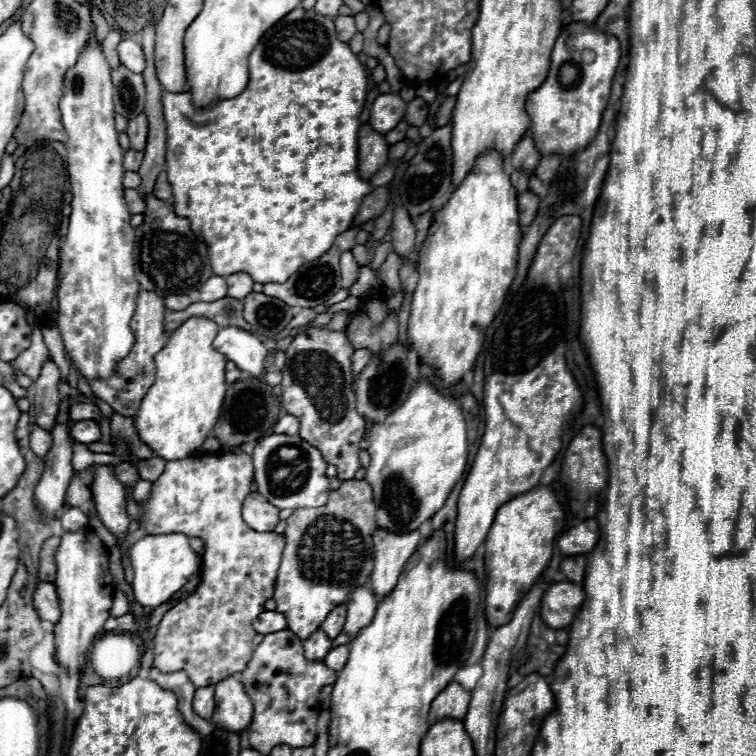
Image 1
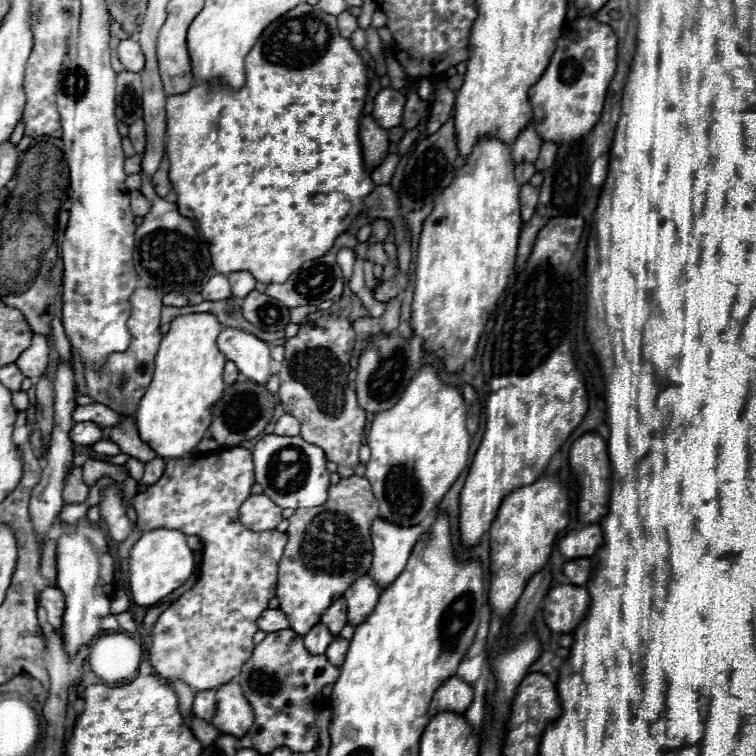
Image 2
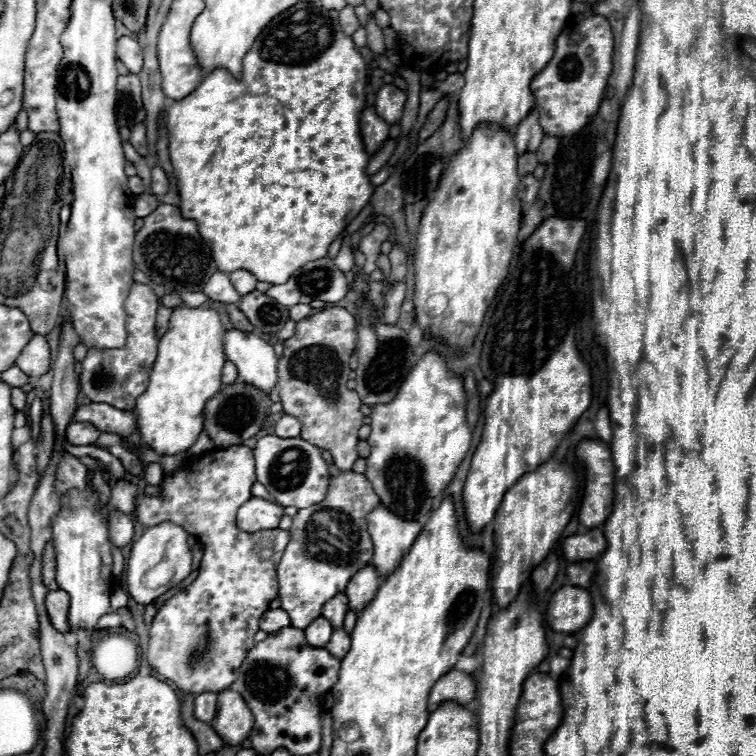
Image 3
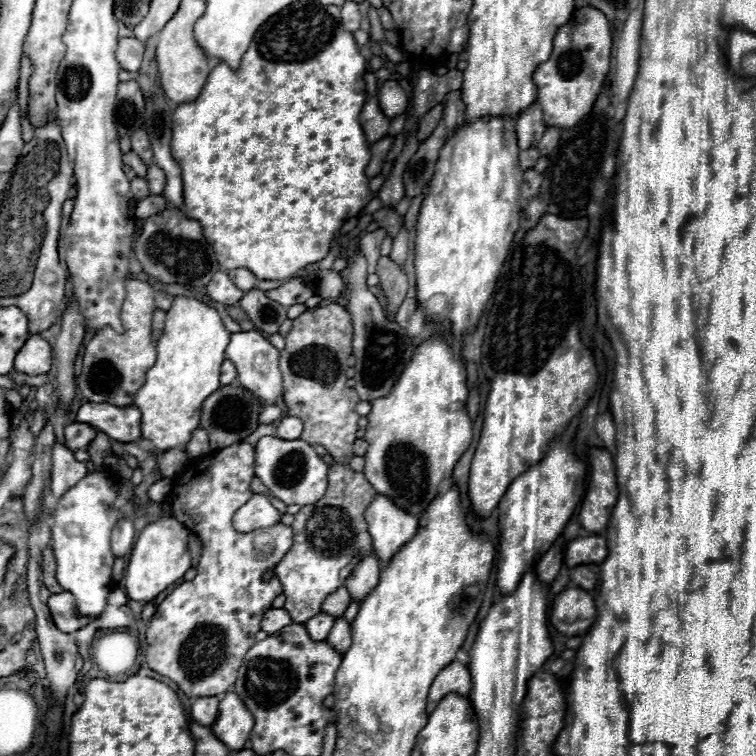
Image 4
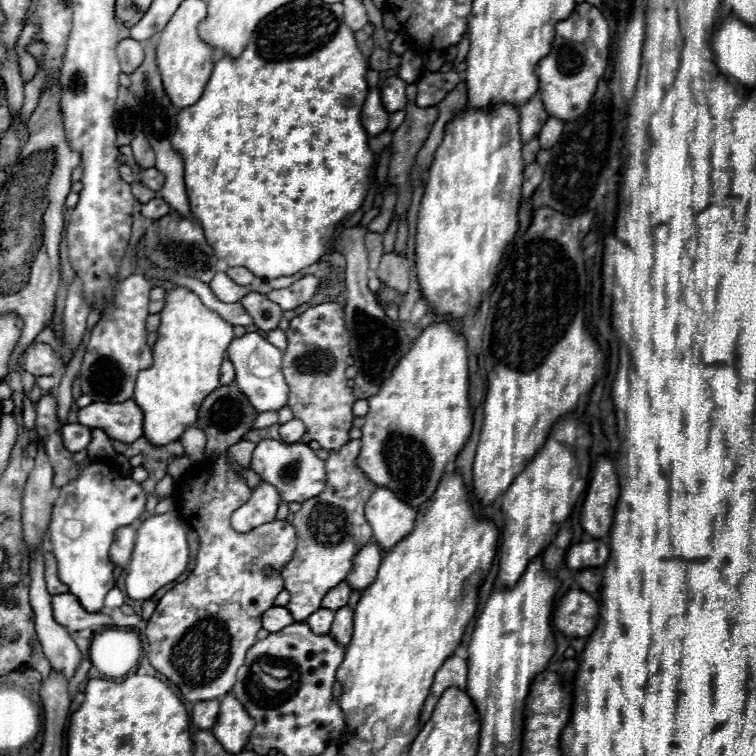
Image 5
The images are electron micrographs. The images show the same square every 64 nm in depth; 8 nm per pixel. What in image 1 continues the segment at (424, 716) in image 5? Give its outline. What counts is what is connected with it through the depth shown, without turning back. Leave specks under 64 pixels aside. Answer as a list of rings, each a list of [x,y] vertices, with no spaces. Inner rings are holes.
[[[452,682],[432,702],[428,724],[436,724],[436,722],[440,722],[444,718],[452,718],[452,720],[462,722],[466,718],[468,704],[470,704],[470,692],[464,690],[460,684]]]

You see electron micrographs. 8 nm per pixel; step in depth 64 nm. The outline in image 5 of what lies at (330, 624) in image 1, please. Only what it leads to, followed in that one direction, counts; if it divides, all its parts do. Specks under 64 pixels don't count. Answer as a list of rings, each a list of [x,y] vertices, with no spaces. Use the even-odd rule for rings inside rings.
[[[342,582],[342,584],[338,584],[336,588],[332,588],[326,596],[324,596],[324,600],[322,600],[322,608],[328,608],[328,610],[338,610],[338,608],[342,608],[342,606],[346,606],[348,604],[348,598],[350,598],[350,586],[346,584],[346,582]]]

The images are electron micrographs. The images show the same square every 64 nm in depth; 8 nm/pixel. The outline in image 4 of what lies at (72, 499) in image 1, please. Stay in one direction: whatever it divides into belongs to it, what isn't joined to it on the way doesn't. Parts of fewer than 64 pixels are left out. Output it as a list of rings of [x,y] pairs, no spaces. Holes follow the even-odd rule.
[[[56,442],[52,448],[52,478],[50,478],[52,494],[60,498],[68,488],[78,484],[86,474],[88,474],[88,466],[78,462],[72,450]]]

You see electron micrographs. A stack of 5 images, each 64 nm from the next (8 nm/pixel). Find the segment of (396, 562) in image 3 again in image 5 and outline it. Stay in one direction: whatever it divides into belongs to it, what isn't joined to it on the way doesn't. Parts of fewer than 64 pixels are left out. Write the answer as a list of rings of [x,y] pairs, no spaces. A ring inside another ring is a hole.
[[[376,488],[366,504],[366,520],[372,526],[374,542],[382,548],[386,554],[390,548],[394,548],[404,536],[408,536],[416,522],[416,512],[404,504],[402,500],[396,500],[388,488]]]

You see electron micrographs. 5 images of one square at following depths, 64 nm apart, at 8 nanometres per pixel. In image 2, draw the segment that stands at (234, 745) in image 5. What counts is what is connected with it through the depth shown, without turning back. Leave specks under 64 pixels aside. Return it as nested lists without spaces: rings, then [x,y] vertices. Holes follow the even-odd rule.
[[[226,682],[226,684],[218,686],[216,702],[218,702],[218,708],[212,718],[212,724],[220,732],[228,732],[236,738],[242,738],[248,732],[248,728],[252,726],[254,714],[252,714],[252,706],[244,698],[240,686],[234,682]]]

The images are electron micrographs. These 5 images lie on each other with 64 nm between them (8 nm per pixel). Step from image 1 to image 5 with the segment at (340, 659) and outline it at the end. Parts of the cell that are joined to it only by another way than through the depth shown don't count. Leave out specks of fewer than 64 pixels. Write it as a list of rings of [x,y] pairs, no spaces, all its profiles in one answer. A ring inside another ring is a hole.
[[[348,606],[336,610],[336,618],[334,618],[334,624],[330,628],[330,636],[340,646],[350,644],[350,638],[352,638],[352,610]]]

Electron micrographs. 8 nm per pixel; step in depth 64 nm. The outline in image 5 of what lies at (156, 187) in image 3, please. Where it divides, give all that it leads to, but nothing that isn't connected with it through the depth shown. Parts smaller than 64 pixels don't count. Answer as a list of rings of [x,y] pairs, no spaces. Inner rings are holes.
[[[146,168],[146,170],[142,172],[142,182],[144,182],[150,190],[158,192],[158,190],[162,188],[162,184],[164,184],[164,176],[162,176],[156,168]]]

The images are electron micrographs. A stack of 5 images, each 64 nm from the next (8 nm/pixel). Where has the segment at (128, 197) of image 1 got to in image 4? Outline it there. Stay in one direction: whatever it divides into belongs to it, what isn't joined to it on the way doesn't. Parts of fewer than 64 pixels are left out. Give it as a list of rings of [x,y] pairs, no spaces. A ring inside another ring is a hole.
[[[152,194],[152,196],[148,196],[148,198],[138,200],[134,214],[136,214],[136,218],[142,218],[142,220],[144,220],[144,218],[148,218],[148,216],[164,210],[166,206],[168,206],[168,202],[166,202],[162,196],[154,196],[154,194]]]

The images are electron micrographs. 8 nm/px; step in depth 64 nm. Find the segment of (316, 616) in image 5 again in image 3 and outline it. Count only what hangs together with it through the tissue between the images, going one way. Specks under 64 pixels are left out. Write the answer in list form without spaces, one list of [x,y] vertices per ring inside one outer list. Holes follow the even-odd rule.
[[[316,618],[316,620],[304,630],[304,634],[306,634],[308,646],[312,646],[312,648],[324,648],[324,646],[328,644],[330,636],[332,636],[332,626],[330,626],[328,620],[324,620],[324,618]]]

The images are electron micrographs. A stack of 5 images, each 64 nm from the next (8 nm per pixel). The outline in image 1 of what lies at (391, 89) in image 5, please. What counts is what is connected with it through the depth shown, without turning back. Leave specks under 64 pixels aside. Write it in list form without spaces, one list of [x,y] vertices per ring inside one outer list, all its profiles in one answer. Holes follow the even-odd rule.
[[[382,94],[374,100],[370,112],[370,126],[380,134],[388,134],[400,122],[404,110],[406,110],[406,102],[400,96]]]

